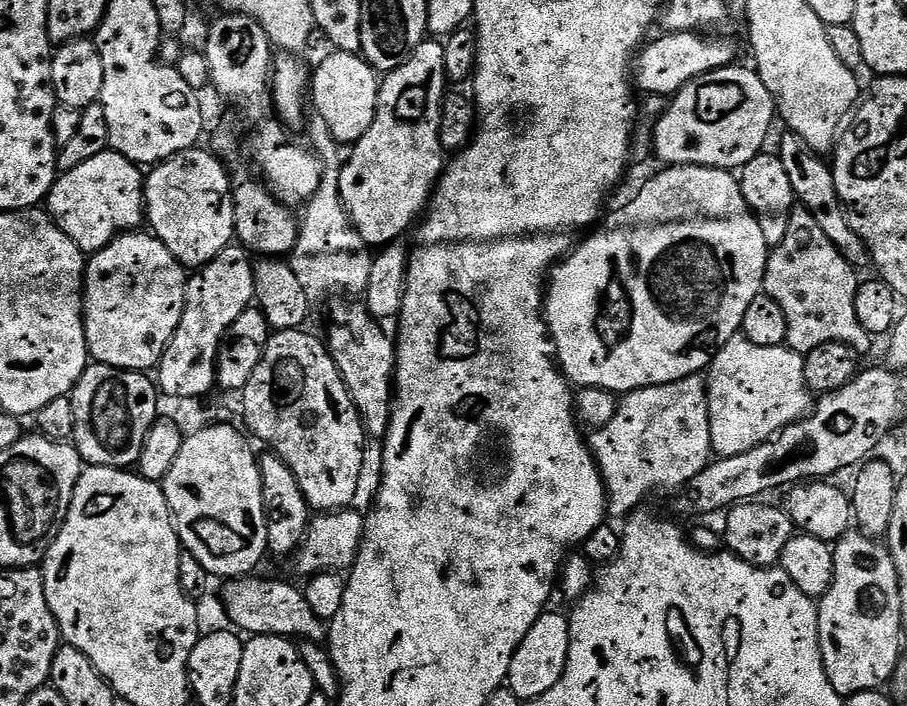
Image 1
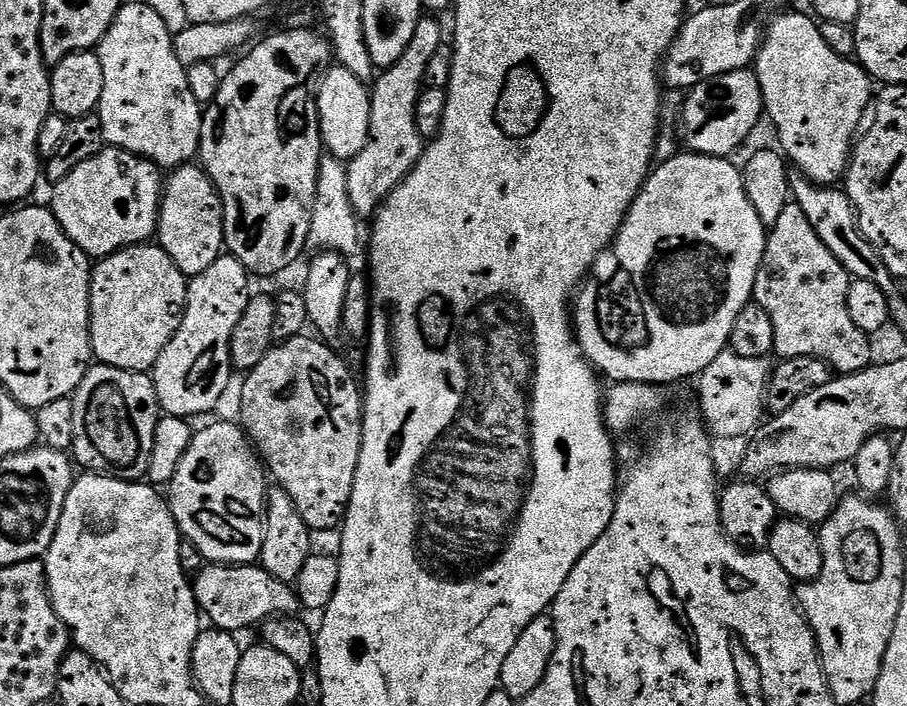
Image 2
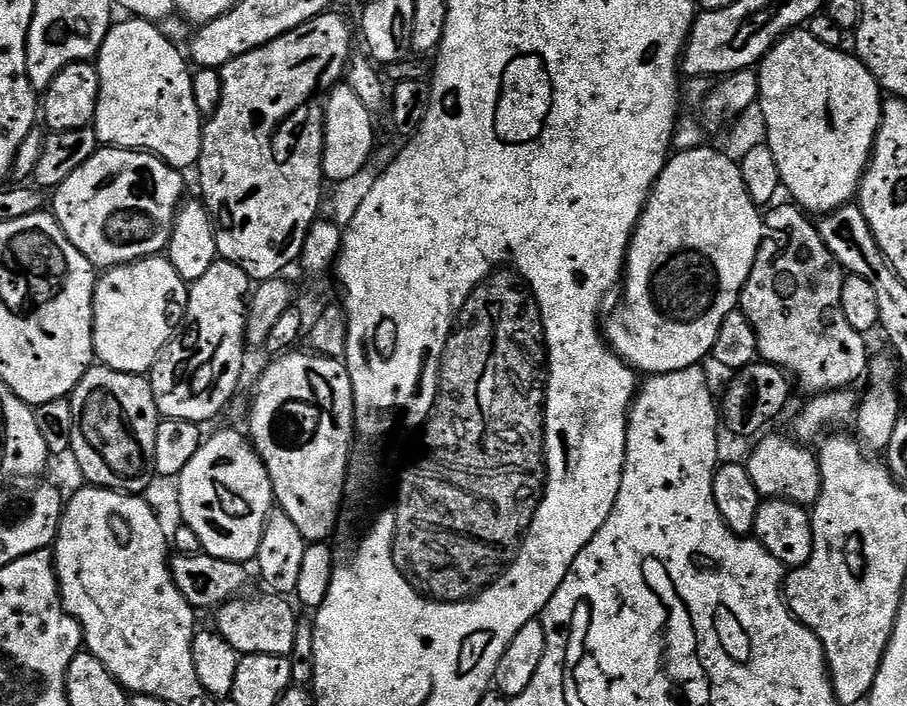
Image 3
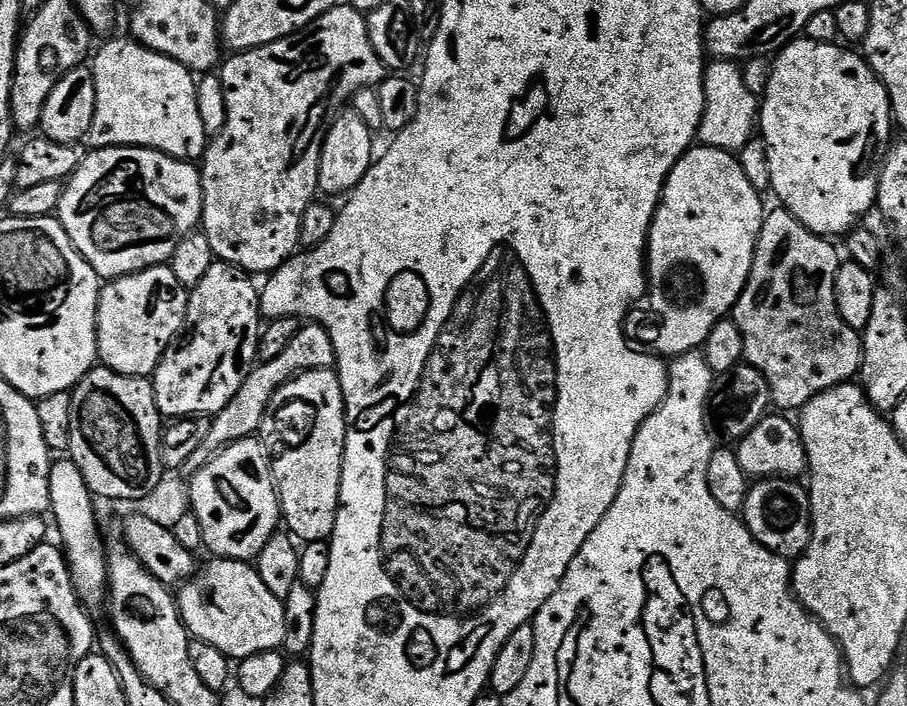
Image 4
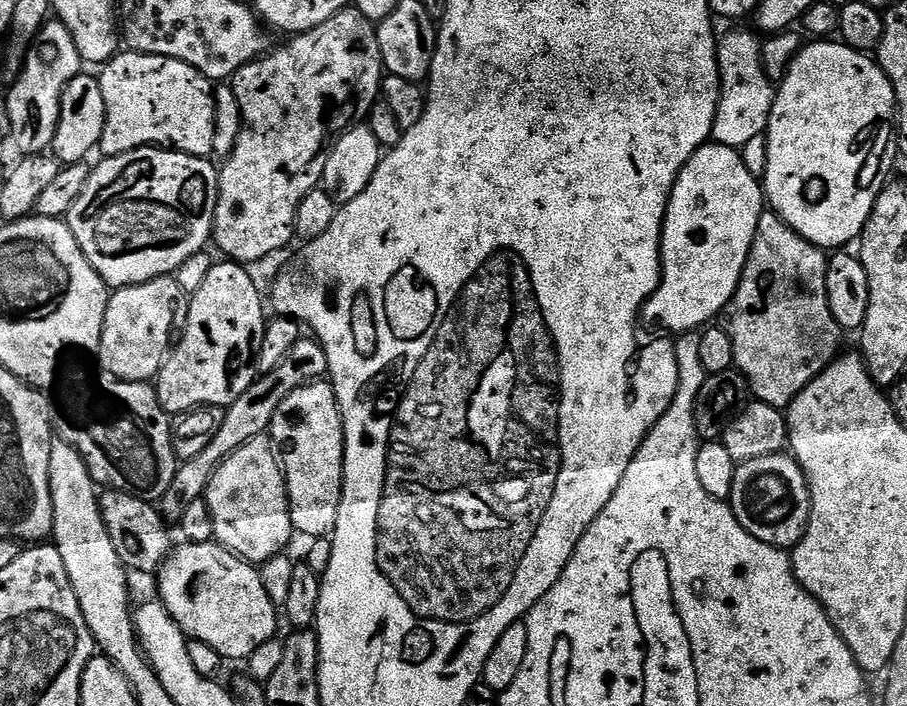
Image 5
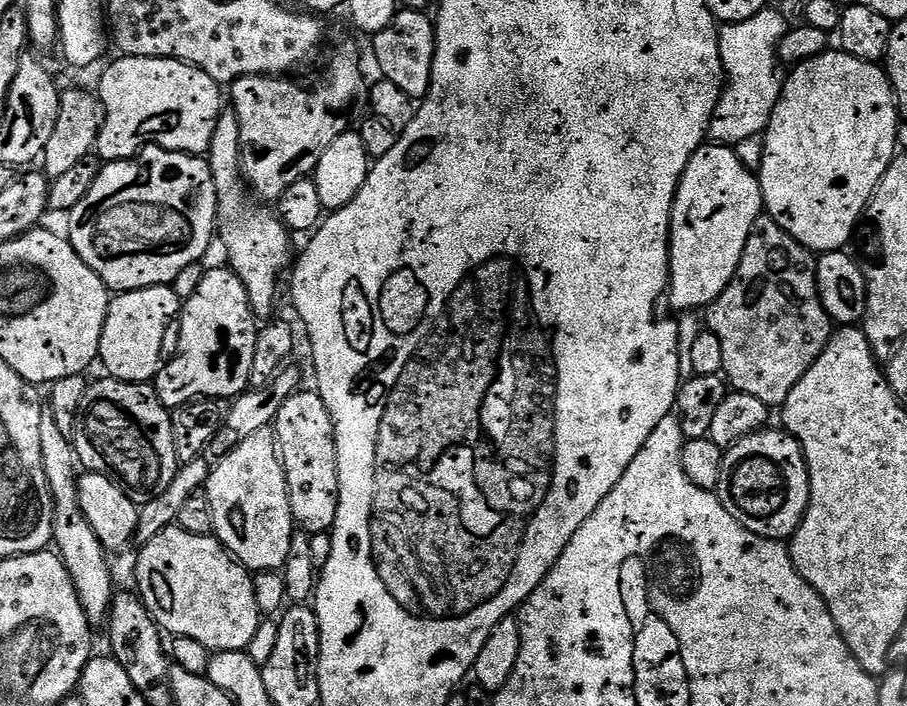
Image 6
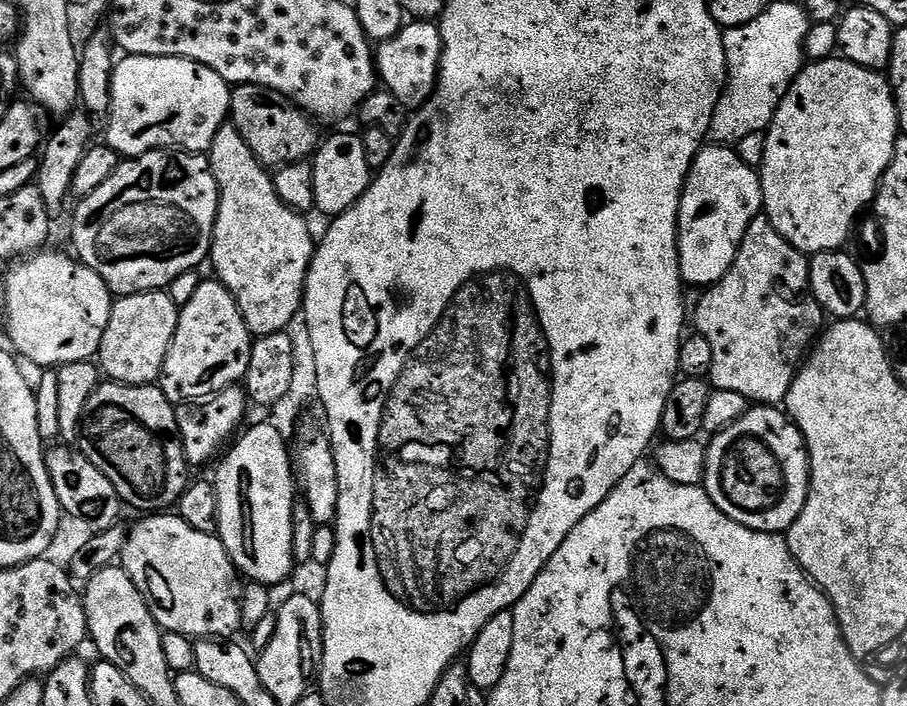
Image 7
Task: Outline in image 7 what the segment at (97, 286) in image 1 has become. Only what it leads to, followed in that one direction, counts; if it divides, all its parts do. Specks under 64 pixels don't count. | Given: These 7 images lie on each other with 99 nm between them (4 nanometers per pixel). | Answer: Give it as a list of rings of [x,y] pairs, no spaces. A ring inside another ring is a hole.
[[[167,291],[121,296],[113,303],[110,322],[100,343],[98,364],[103,375],[117,384],[156,384],[164,371],[166,354],[180,321],[180,308]]]

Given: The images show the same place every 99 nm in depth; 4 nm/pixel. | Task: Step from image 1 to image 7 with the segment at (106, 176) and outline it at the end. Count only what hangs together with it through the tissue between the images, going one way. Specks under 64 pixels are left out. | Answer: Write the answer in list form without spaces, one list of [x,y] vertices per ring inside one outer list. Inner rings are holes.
[[[157,150],[135,159],[125,159],[114,174],[94,190],[94,194],[83,197],[77,204],[80,205],[72,220],[75,255],[81,264],[104,279],[109,292],[117,297],[133,296],[139,292],[167,289],[178,274],[199,269],[199,264],[209,259],[216,215],[220,209],[220,191],[207,155],[183,150]]]

